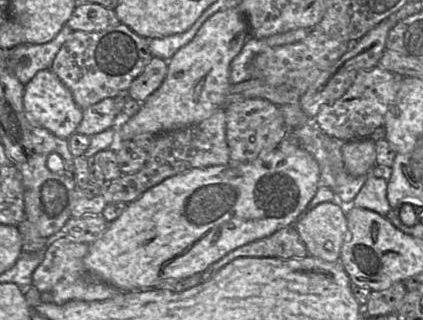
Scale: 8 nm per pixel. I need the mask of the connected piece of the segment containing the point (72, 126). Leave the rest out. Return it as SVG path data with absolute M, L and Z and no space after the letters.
M51 69L38 71L24 87L24 109L36 124L63 139L76 133L83 118L83 110L75 103L71 91Z

